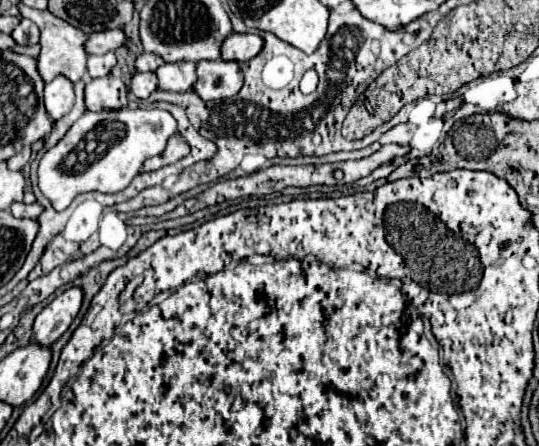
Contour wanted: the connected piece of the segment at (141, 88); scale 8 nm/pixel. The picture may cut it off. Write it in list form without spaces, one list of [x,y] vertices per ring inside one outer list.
[[[135,73],[129,89],[137,99],[147,99],[157,89],[157,75],[155,73]]]

